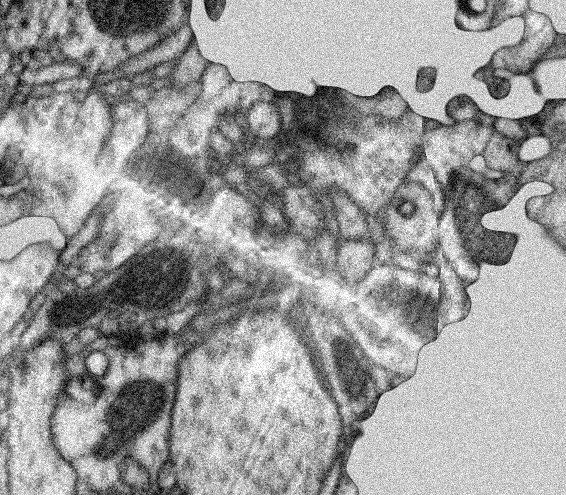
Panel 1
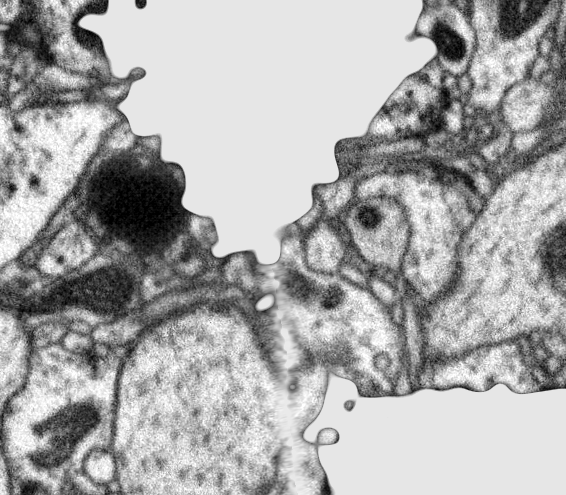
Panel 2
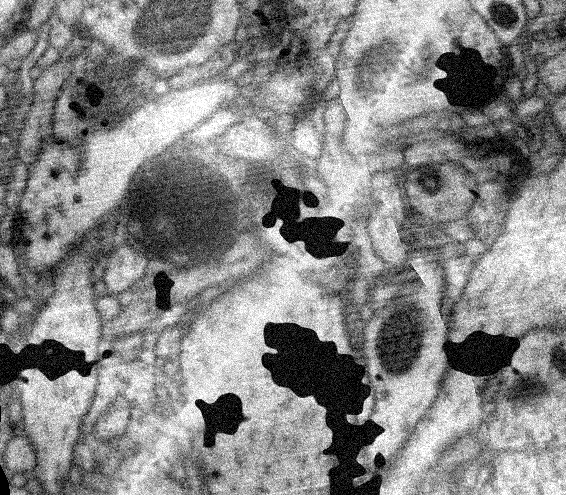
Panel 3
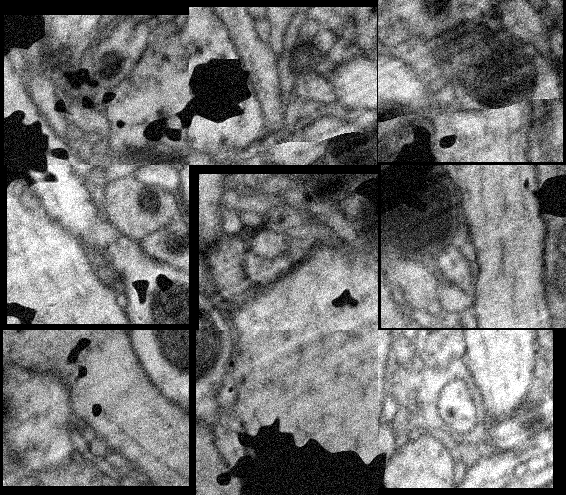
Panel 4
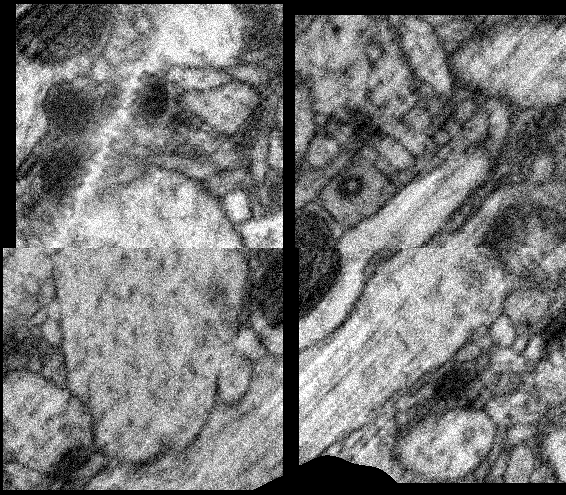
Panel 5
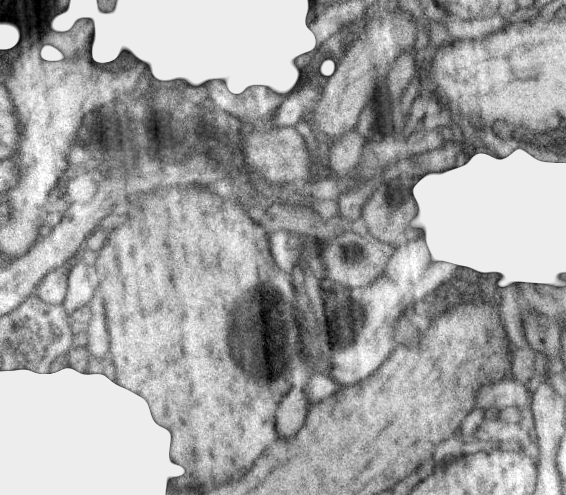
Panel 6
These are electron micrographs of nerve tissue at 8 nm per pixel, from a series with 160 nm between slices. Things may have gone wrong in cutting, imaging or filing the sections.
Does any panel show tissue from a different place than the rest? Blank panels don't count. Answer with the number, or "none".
none

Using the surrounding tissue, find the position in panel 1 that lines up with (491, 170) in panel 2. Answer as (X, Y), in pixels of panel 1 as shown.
(522, 128)

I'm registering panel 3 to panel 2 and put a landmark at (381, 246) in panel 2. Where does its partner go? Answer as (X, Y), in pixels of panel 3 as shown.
(441, 213)

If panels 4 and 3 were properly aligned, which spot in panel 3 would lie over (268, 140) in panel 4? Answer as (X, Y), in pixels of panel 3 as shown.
(347, 148)

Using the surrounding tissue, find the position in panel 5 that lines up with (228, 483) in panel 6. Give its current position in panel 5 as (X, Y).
(172, 434)

